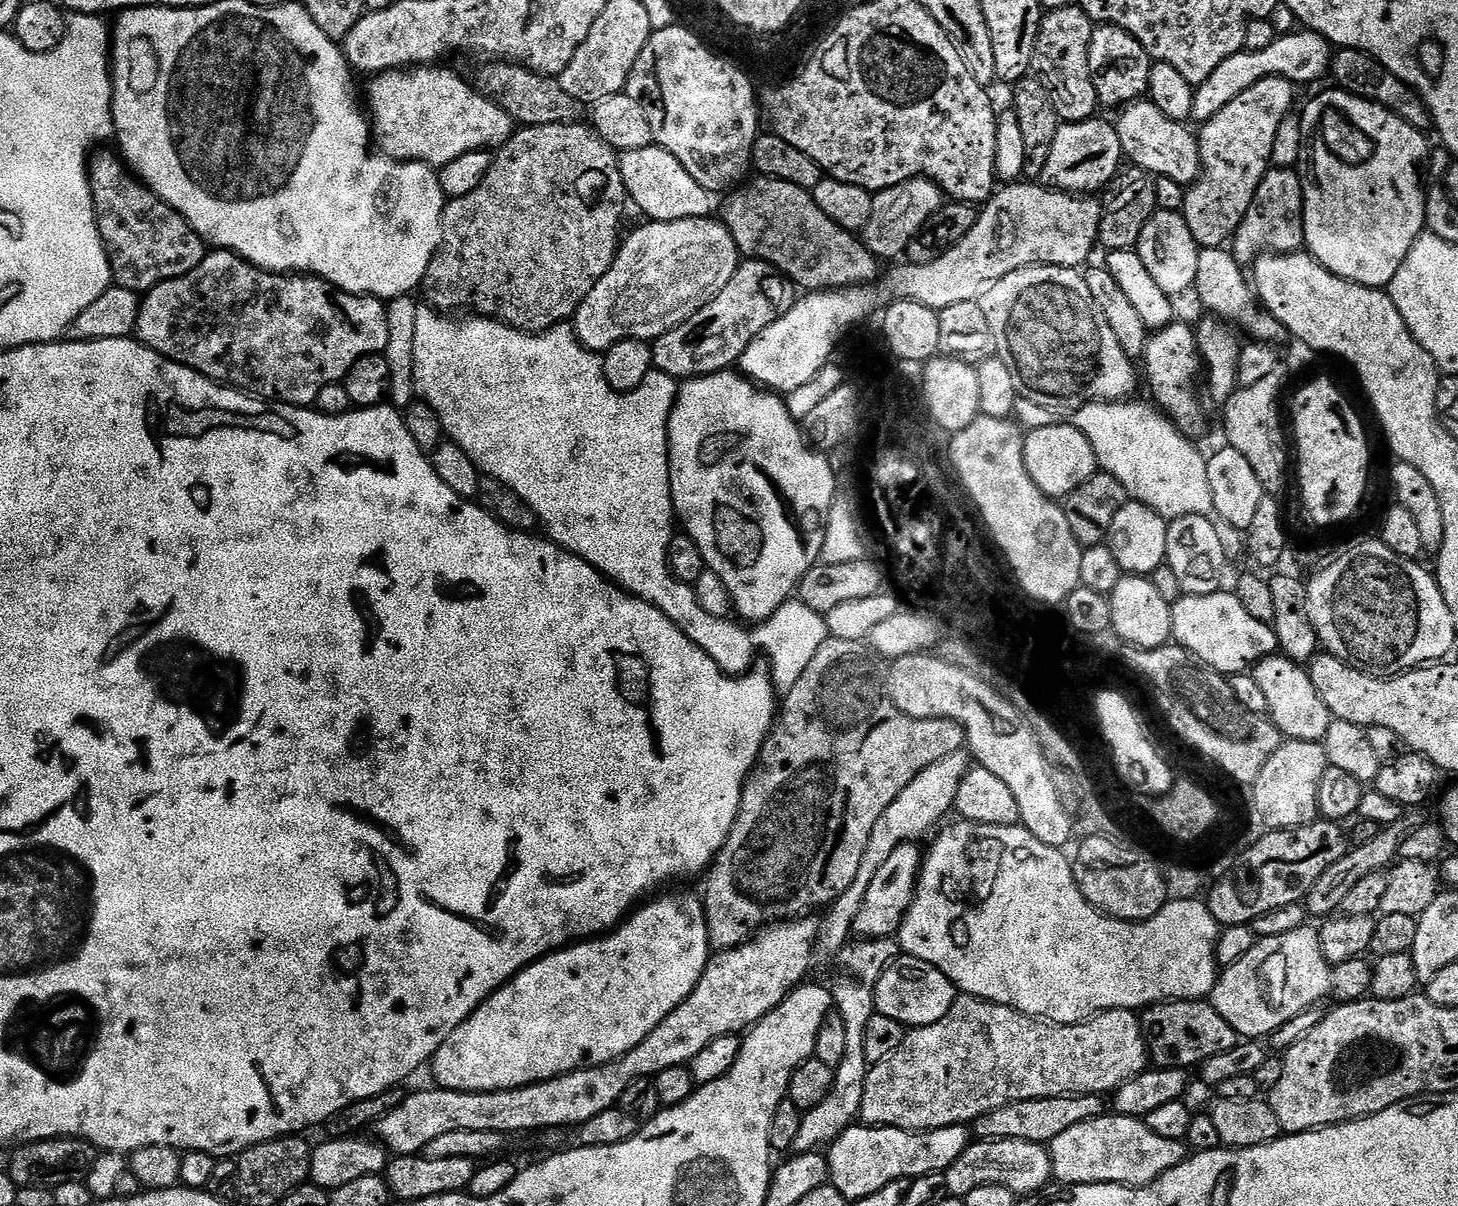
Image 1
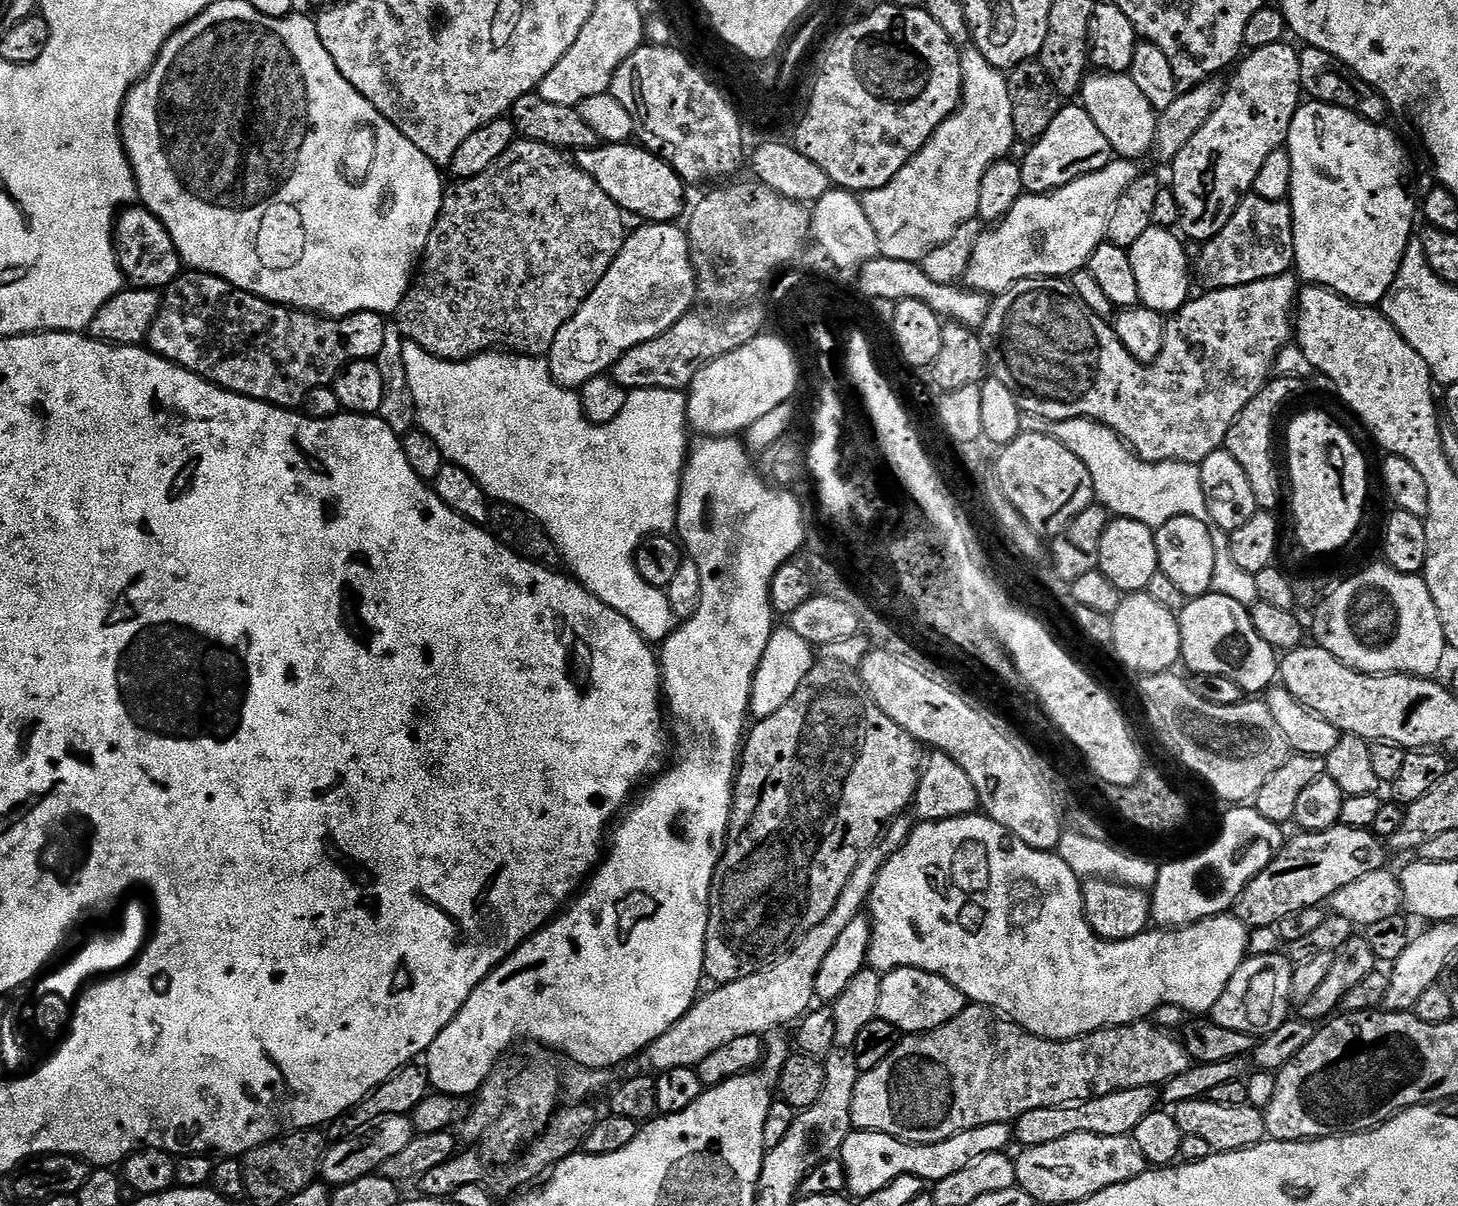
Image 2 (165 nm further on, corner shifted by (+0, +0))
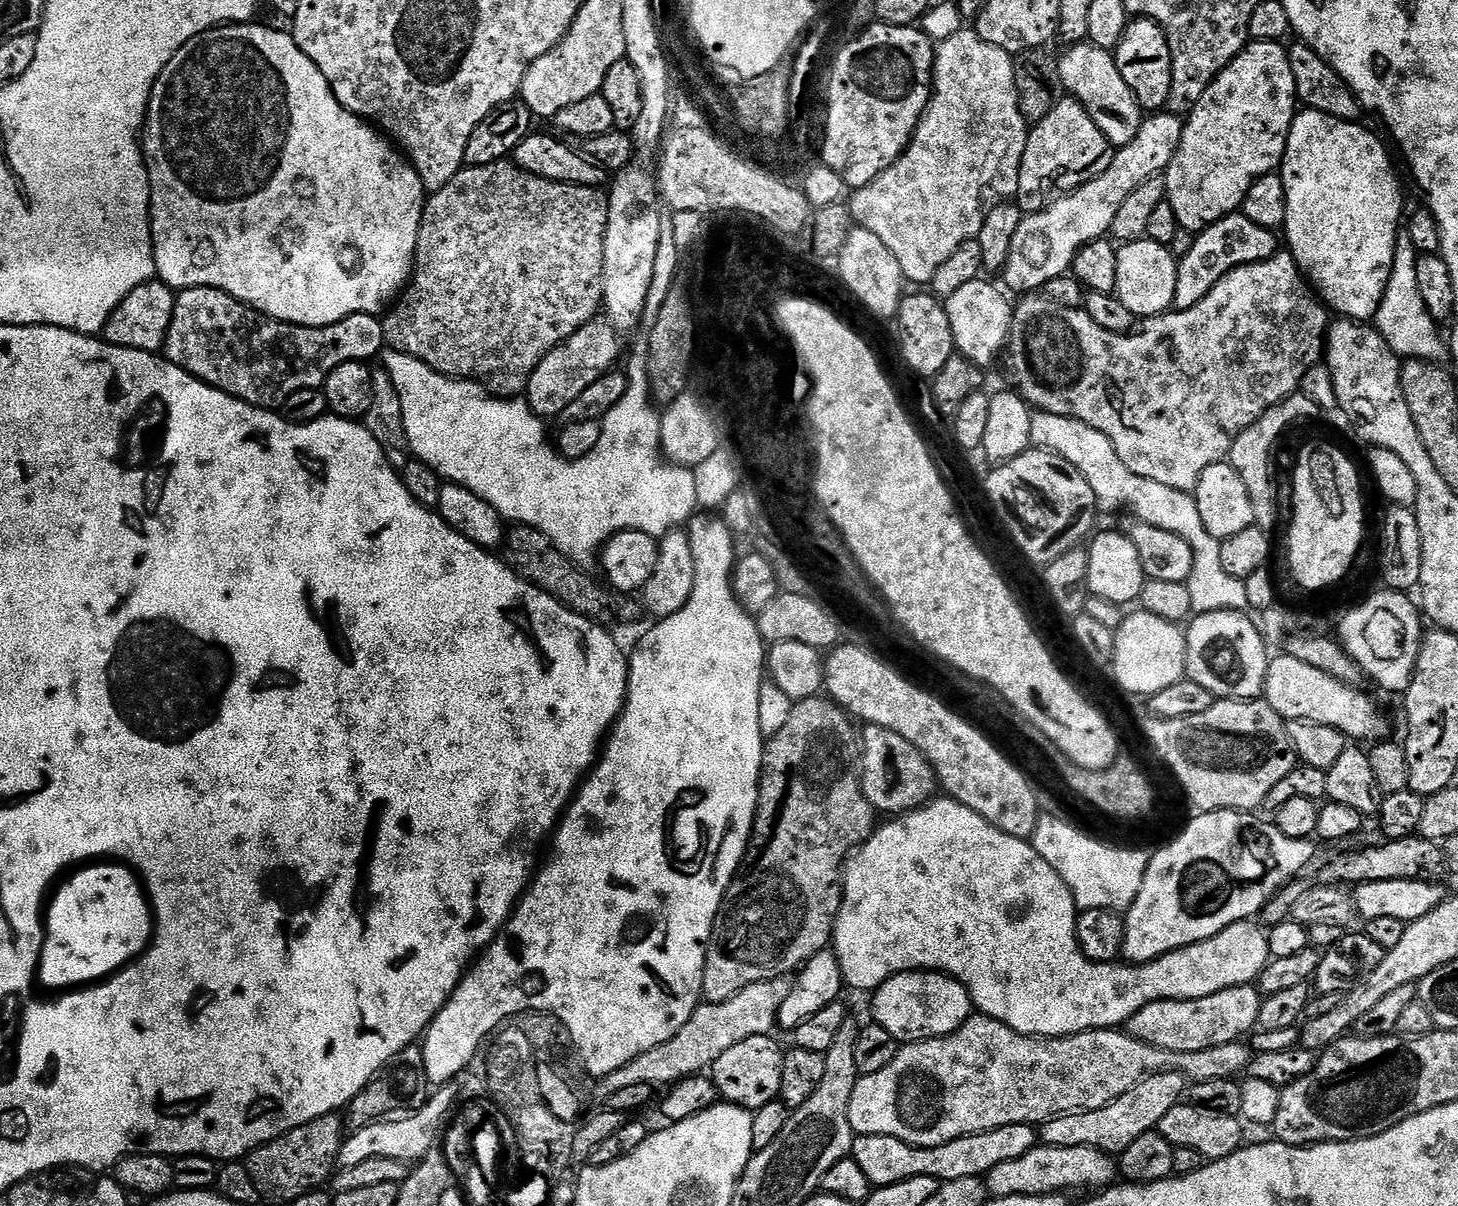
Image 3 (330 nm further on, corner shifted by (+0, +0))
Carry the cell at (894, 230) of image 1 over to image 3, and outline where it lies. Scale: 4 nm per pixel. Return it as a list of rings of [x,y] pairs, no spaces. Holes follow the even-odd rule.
[[[965,26],[958,34],[939,41],[935,45],[934,51],[936,60],[932,63],[932,99],[928,102],[928,109],[924,111],[924,116],[920,120],[920,125],[916,127],[916,133],[912,135],[912,141],[908,143],[907,150],[901,154],[898,162],[894,162],[894,166],[890,166],[881,176],[874,178],[874,182],[855,189],[851,193],[852,200],[850,196],[850,211],[853,221],[859,227],[870,230],[870,234],[875,234],[890,250],[890,254],[894,254],[894,258],[898,258],[898,266],[902,266],[905,281],[909,285],[916,284],[912,286],[931,285],[938,266],[942,266],[942,262],[946,262],[946,258],[950,258],[950,254],[954,254],[954,250],[958,250],[958,246],[962,246],[962,242],[979,237],[986,211],[984,199],[987,196],[992,196],[997,192],[1000,195],[997,197],[1000,198],[1015,197],[1018,190],[1018,174],[1022,166],[1022,154],[1026,150],[1030,131],[1030,125],[1024,119],[1022,110],[1018,106],[1018,94],[1014,86],[1013,57],[1006,50],[1002,50],[998,46],[990,46],[990,42],[982,39],[971,27]]]

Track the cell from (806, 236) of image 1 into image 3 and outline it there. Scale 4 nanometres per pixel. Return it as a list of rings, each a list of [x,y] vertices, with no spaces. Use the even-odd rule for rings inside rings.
[[[981,278],[969,282],[955,294],[950,294],[950,298],[946,301],[950,330],[956,343],[955,351],[970,362],[981,366],[994,363],[999,356],[1001,359],[1008,343],[1008,331],[1012,325],[1013,305],[1008,304],[1009,297],[999,287],[996,289],[987,279]]]

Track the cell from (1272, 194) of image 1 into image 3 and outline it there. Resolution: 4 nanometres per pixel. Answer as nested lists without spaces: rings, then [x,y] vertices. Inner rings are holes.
[[[1243,214],[1223,216],[1209,228],[1204,229],[1195,237],[1190,252],[1178,260],[1176,266],[1176,281],[1174,282],[1174,302],[1172,308],[1177,312],[1190,310],[1230,270],[1247,264],[1257,264],[1275,256],[1278,251],[1276,245],[1277,233],[1266,226],[1258,226],[1258,222],[1250,222]]]

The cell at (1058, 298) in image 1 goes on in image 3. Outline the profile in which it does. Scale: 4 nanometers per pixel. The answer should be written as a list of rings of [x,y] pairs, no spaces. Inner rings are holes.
[[[1287,250],[1277,251],[1275,256],[1257,264],[1238,266],[1230,270],[1217,284],[1190,310],[1177,312],[1169,310],[1163,316],[1150,316],[1143,321],[1140,336],[1137,334],[1114,334],[1110,330],[1102,330],[1094,318],[1085,312],[1083,307],[1067,308],[1058,306],[1043,294],[1028,294],[1012,310],[1012,325],[1008,331],[1006,360],[1008,356],[1008,372],[1012,375],[1015,391],[1019,392],[1033,409],[1059,416],[1069,416],[1075,420],[1086,422],[1086,426],[1094,426],[1094,430],[1102,430],[1106,438],[1114,446],[1118,458],[1126,466],[1126,470],[1134,470],[1142,478],[1150,478],[1154,482],[1162,482],[1162,486],[1170,486],[1174,490],[1182,490],[1189,494],[1195,493],[1198,478],[1202,478],[1202,470],[1206,466],[1221,463],[1232,449],[1234,438],[1246,426],[1266,414],[1270,406],[1281,404],[1299,389],[1304,373],[1316,364],[1321,363],[1322,353],[1328,335],[1330,312],[1318,299],[1315,291],[1304,279],[1300,268],[1294,262],[1292,253]]]

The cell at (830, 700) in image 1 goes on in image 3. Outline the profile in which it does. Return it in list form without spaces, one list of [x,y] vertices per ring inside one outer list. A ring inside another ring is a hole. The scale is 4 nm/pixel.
[[[823,695],[811,696],[805,700],[795,701],[786,726],[782,726],[782,730],[778,730],[778,734],[767,737],[764,745],[764,757],[762,758],[762,770],[760,771],[758,806],[756,807],[751,839],[754,848],[757,848],[760,853],[757,854],[756,861],[752,865],[749,863],[747,866],[741,867],[740,871],[736,873],[731,886],[724,892],[724,900],[720,903],[716,920],[712,924],[712,933],[708,939],[706,962],[704,963],[703,999],[707,1003],[726,1002],[734,993],[751,984],[776,980],[779,976],[791,977],[793,973],[804,967],[807,960],[814,958],[814,954],[825,951],[831,945],[832,927],[836,925],[836,915],[840,909],[842,869],[850,853],[859,849],[860,845],[872,835],[878,824],[878,813],[873,808],[872,803],[860,792],[859,779],[855,775],[848,776],[848,720],[850,721],[849,713],[841,708],[835,700],[825,698]]]

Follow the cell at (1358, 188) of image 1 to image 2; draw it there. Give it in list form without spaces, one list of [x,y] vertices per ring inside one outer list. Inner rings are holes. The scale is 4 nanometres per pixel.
[[[1308,102],[1297,108],[1290,130],[1286,134],[1286,147],[1290,154],[1290,190],[1288,191],[1288,200],[1292,206],[1294,254],[1296,255],[1295,271],[1305,285],[1329,288],[1332,292],[1337,292],[1343,300],[1351,300],[1352,303],[1361,306],[1376,306],[1384,299],[1386,290],[1390,290],[1390,286],[1402,266],[1402,258],[1406,254],[1408,243],[1414,238],[1414,229],[1418,224],[1417,201],[1407,187],[1406,189],[1403,188],[1404,148],[1400,145],[1399,138],[1390,129],[1391,127],[1383,124],[1366,122],[1357,112],[1342,110],[1338,106],[1330,106],[1329,104]]]

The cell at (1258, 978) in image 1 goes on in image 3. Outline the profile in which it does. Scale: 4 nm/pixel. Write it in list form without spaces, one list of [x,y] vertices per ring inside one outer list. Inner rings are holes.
[[[1243,984],[1206,998],[1150,1002],[1130,1017],[1126,1031],[1128,1035],[1167,1052],[1210,1050],[1214,1046],[1226,1046],[1226,1042],[1240,1040],[1244,1035],[1247,1037],[1257,1027],[1261,999],[1252,984]]]

